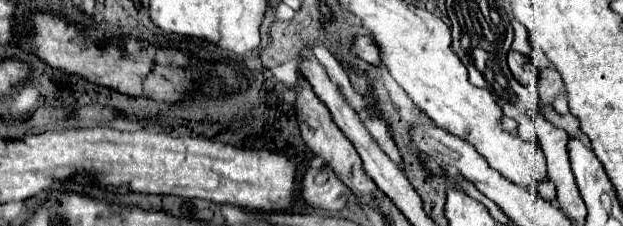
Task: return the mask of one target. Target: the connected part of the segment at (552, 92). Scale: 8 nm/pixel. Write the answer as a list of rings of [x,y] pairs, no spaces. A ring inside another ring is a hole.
[[[552,67],[544,69],[540,73],[540,81],[538,81],[538,91],[540,91],[540,99],[542,103],[554,103],[556,95],[564,91],[564,83],[560,79],[560,73]]]

